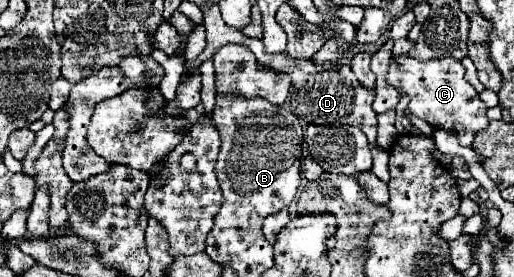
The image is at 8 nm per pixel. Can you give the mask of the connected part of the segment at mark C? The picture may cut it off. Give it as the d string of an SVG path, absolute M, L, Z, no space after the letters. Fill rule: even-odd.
M407 54L393 56L387 72L389 84L399 92L409 96L409 110L413 116L423 118L433 128L443 128L449 132L481 132L489 126L489 118L485 114L485 104L481 102L477 90L463 78L465 68L459 60L447 56L439 60L415 60Z

